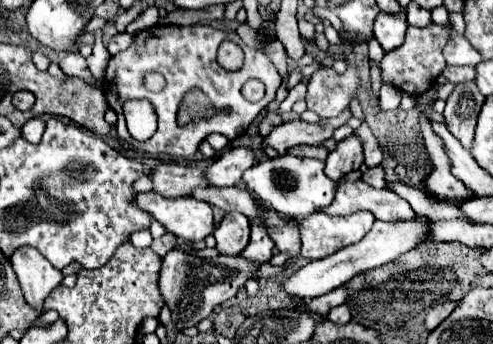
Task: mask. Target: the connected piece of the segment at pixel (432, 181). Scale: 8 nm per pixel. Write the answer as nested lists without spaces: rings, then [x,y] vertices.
[[[419,113],[419,125],[421,125],[423,141],[425,141],[425,147],[429,151],[431,163],[433,163],[429,177],[421,183],[425,193],[429,197],[435,197],[437,201],[447,201],[447,203],[461,203],[461,201],[473,199],[475,193],[471,189],[467,189],[465,183],[459,181],[451,173],[451,165],[449,165],[449,157],[445,153],[443,139],[433,131],[431,123],[433,121],[425,113]]]

